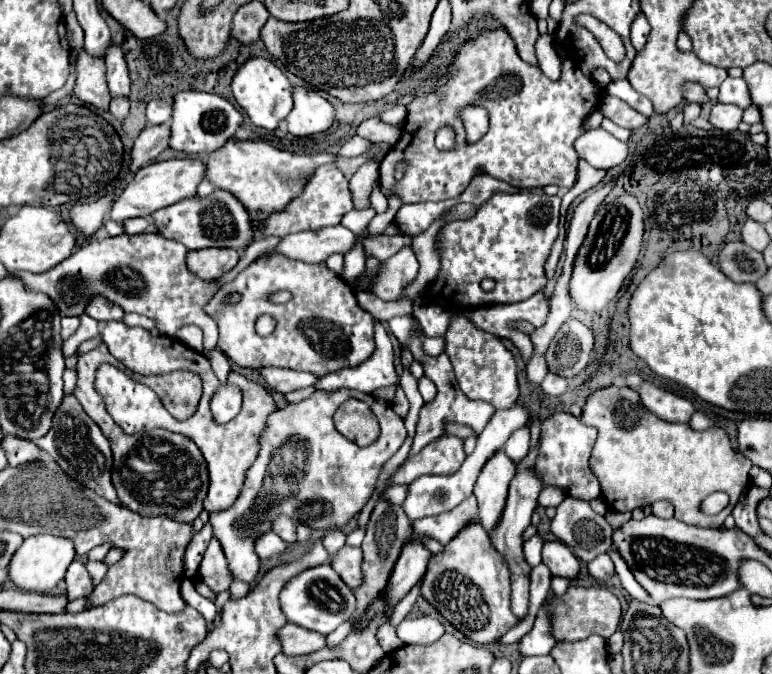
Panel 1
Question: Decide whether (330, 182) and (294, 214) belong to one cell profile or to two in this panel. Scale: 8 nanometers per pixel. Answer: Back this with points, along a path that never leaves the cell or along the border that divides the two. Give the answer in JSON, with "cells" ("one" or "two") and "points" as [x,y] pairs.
{"cells":"one","points":[[309,193]]}

